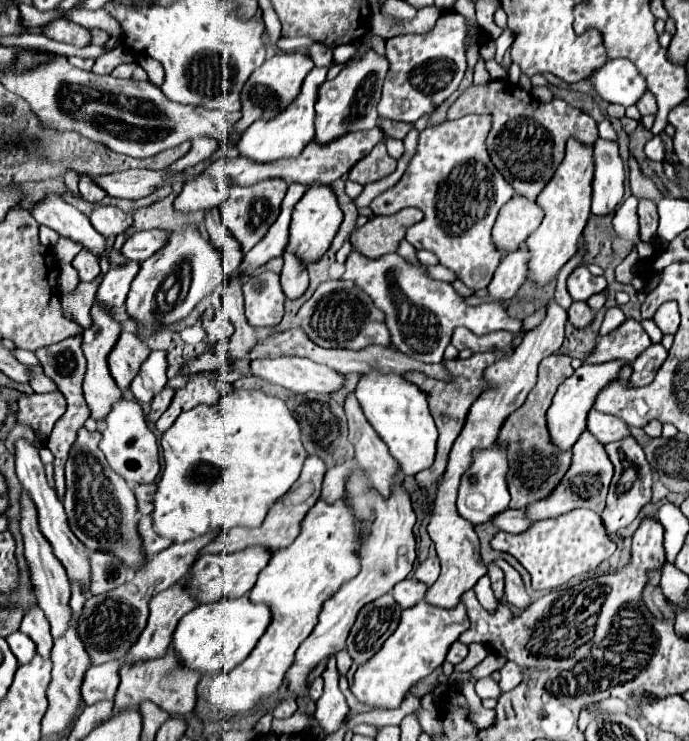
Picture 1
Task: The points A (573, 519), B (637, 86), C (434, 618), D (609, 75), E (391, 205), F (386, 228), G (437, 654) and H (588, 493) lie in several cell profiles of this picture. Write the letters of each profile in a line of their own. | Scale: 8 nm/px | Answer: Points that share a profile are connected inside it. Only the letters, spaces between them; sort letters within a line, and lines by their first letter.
A
B D
C G
E
F
H

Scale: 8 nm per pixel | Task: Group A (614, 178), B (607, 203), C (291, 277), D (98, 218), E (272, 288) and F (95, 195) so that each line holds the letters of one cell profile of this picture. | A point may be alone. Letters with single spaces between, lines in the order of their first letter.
A B
C
D
E
F

